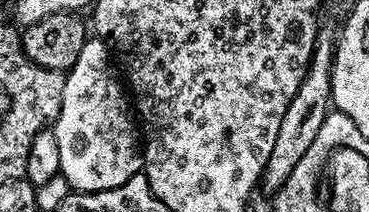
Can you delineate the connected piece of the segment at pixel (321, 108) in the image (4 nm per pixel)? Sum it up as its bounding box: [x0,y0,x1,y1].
[262,28,337,192]

